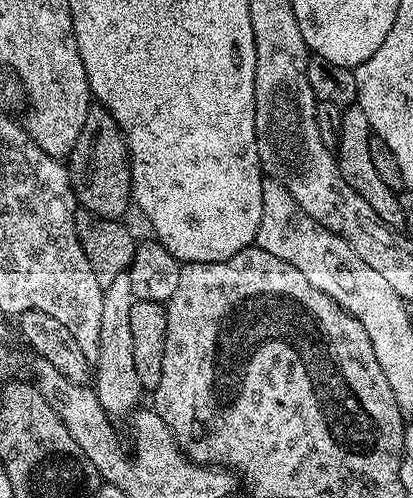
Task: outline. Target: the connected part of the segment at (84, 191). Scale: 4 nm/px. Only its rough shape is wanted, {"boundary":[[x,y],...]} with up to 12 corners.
{"boundary":[[93,104],[66,159],[79,209],[123,219],[128,142]]}

